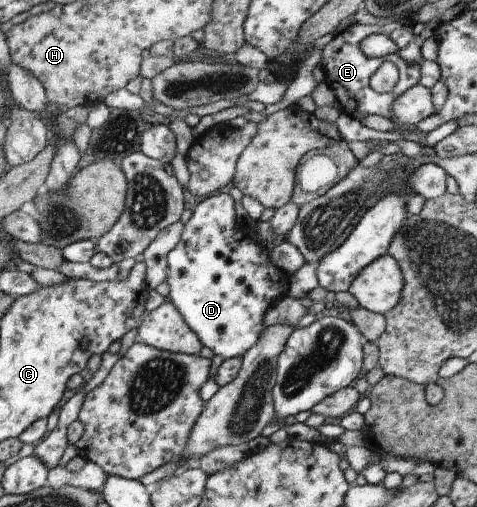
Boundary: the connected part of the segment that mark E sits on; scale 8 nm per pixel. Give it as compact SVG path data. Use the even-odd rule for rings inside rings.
M404 18L403 21L396 20L395 22L389 22L381 25L362 25L362 24L350 24L340 33L333 36L331 41L326 44L322 51L321 60L319 65L324 71L324 80L328 87L332 90L336 101L339 103L341 109L347 114L353 115L359 120L366 113L371 113L372 115L381 115L385 118L390 116L393 117L393 112L391 111L391 105L395 100L395 97L400 95L403 91L406 91L409 87L418 83L419 80L419 64L408 65L405 63L400 56L398 56L398 50L404 49L406 44L414 36L412 35L412 20ZM371 33L381 33L382 35L387 35L397 47L397 51L385 55L379 58L368 58L365 57L358 47L358 43L364 39L367 35ZM382 61L391 61L398 71L398 80L392 89L388 92L377 93L370 88L368 84L368 79L370 75L378 69L378 66Z

